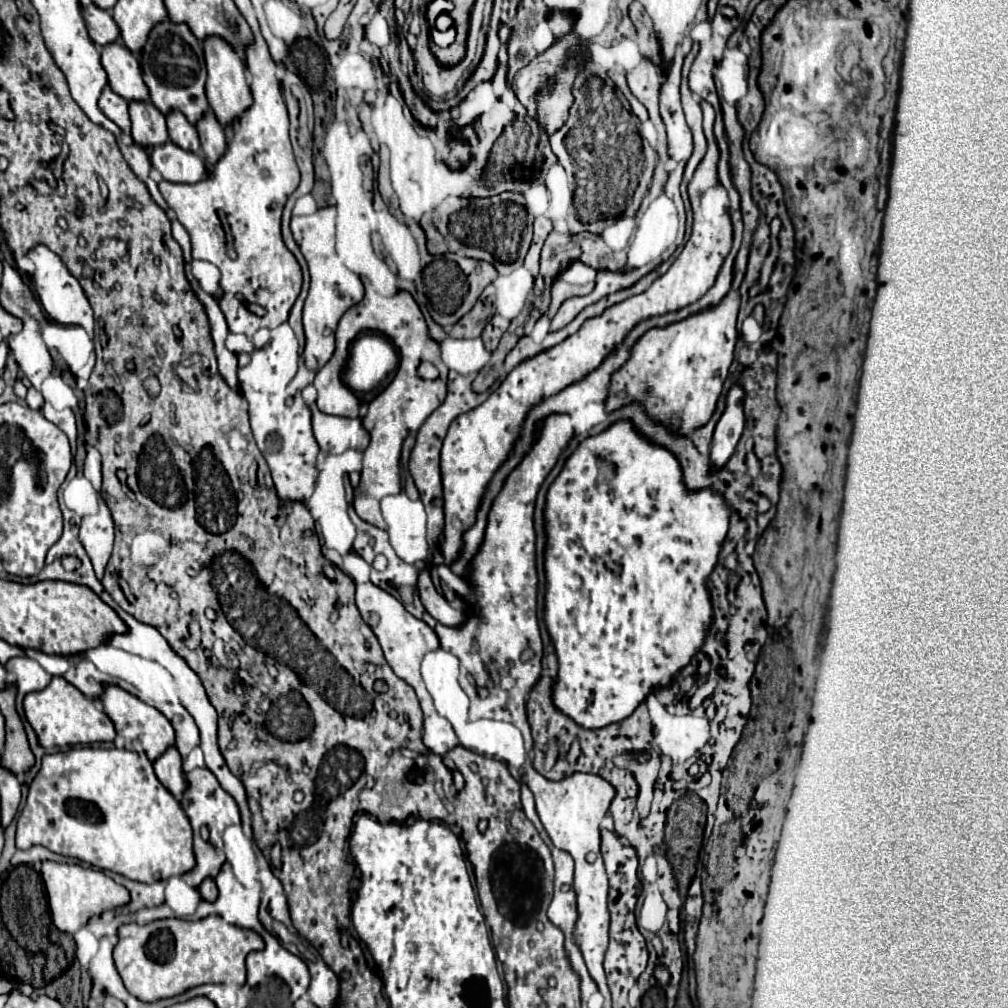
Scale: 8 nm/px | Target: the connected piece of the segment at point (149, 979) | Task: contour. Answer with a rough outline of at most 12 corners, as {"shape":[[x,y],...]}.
{"shape":[[216,914],[122,924],[114,962],[142,1002],[242,986],[258,932]]}

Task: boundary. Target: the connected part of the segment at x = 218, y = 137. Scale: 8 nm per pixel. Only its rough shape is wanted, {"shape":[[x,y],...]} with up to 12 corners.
{"shape":[[208,110],[198,122],[202,152],[216,164],[226,150],[224,128]]}

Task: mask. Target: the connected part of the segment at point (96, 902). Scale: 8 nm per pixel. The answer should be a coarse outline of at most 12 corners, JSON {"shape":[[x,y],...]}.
{"shape":[[42,862],[52,922],[74,934],[128,902],[102,870]]}

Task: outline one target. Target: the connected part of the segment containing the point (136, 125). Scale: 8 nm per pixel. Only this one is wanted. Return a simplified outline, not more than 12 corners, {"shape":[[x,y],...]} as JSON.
{"shape":[[150,100],[130,102],[132,138],[168,142],[164,114]]}

